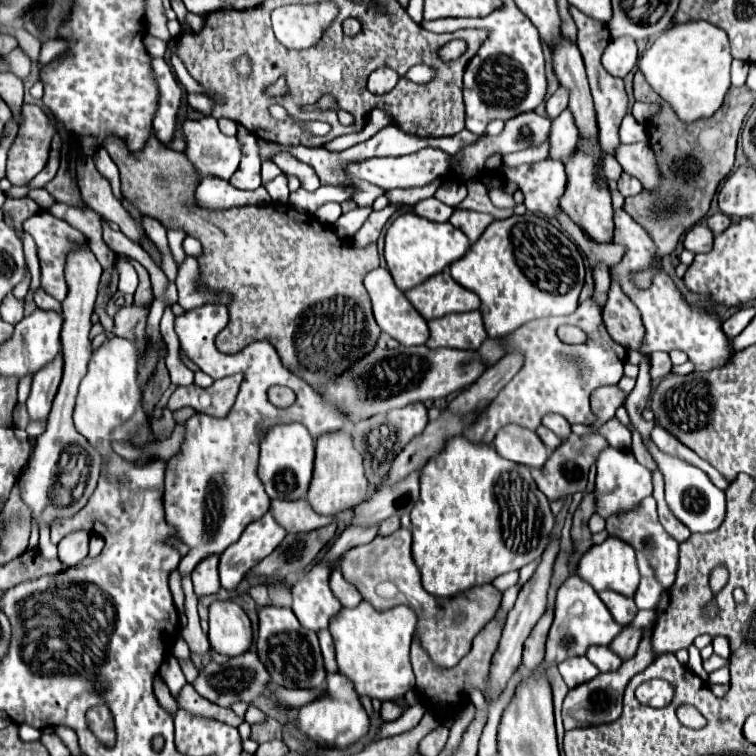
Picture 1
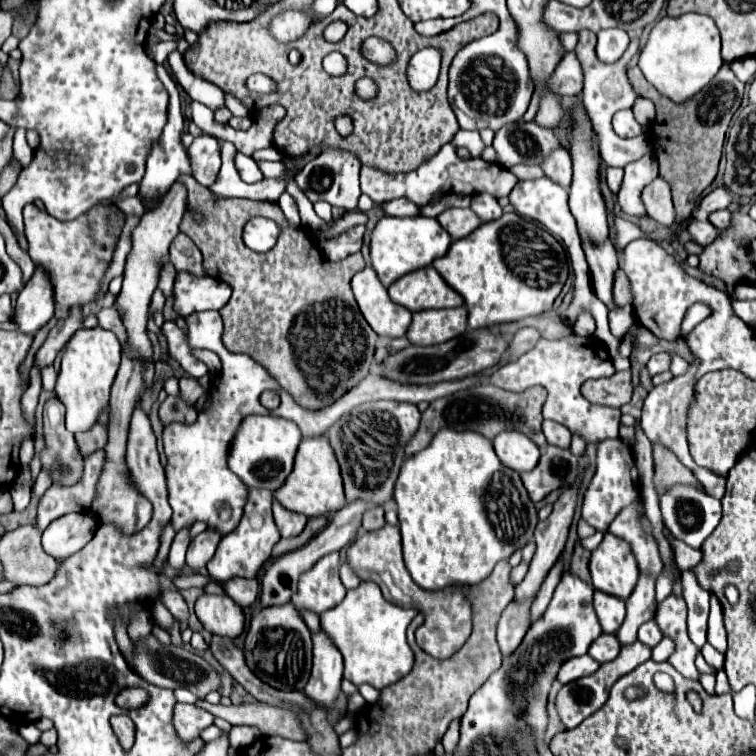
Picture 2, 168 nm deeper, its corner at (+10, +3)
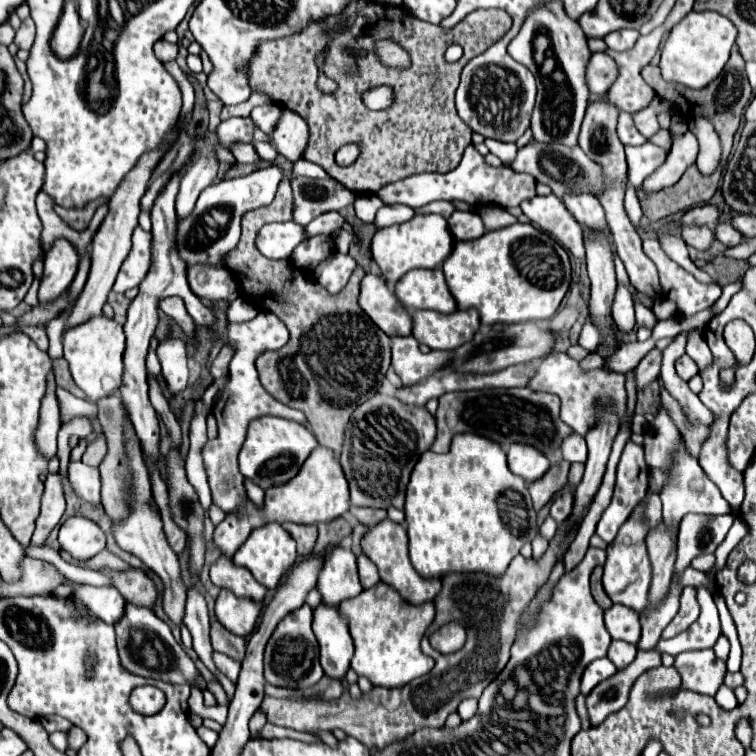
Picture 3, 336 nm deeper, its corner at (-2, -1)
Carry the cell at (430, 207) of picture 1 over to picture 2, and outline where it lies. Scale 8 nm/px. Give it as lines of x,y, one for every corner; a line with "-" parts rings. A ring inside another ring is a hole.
396,198
390,202
384,202
384,212
388,216
420,216
420,206
410,200

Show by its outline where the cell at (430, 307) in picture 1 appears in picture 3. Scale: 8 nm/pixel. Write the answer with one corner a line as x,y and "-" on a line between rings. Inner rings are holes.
442,268
406,272
396,284
396,296
406,308
436,310
442,314
456,310
456,302
446,286

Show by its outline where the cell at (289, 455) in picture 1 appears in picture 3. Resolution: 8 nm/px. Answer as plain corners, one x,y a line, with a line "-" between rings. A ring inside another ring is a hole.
276,416
256,418
250,422
246,442
240,450
240,472
264,490
270,486
286,484
290,478
298,474
302,462
316,446
318,446
316,438
304,424
288,422
286,418

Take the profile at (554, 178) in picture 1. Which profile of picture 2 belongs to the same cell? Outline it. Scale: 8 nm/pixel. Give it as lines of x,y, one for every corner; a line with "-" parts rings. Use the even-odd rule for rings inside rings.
542,176
542,178
536,178
536,180
520,180
514,186
514,190
510,192
510,204
514,206
514,210
520,216
532,218
532,220
538,220
540,224
544,224
548,228
548,232
552,232
552,236
556,236
556,240
560,240
566,246
566,252
568,252
568,258
570,258
570,264
572,264
572,270
574,270
574,288
576,288
576,292
574,292
574,300
572,300
570,308
562,314
564,324
572,326
574,324
574,318
576,318
576,312
582,312
582,310
592,312
592,316
596,320
596,338
602,340
606,344
606,348
610,350
608,354
612,356
612,362
614,362
616,370
618,372
620,370
628,370
630,368
630,362
618,354
620,340
614,338
612,332
610,332
610,328
608,328
608,308
592,292
588,262
586,262
584,250
580,246
580,236
576,236
578,234
578,228
576,228
574,216
570,214
570,208
568,208
568,190
562,188
560,184
556,184
554,180
550,180
548,176

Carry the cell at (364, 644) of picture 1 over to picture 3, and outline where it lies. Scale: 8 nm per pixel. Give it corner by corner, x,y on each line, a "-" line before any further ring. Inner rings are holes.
378,582
374,588
344,600
340,612
350,620
350,634
356,646
350,666
358,676
366,676
374,686
400,688
432,670
434,660
420,650
420,640
434,620
434,602
408,604
396,588

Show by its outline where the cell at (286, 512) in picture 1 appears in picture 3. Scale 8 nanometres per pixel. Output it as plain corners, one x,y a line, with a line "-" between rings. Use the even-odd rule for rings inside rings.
286,522
282,524
286,528
288,534
292,534
292,538
296,540
298,544
298,554
300,556
310,556
312,554
312,548
316,544
316,536
318,536
318,530
316,526
304,526
304,524
292,524
292,522

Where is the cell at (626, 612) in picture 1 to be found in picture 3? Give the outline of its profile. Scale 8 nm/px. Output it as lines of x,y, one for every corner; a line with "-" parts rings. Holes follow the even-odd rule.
614,604
612,608
608,608
608,612
604,612
604,622
612,640
624,640
628,644
636,644
640,640
638,612

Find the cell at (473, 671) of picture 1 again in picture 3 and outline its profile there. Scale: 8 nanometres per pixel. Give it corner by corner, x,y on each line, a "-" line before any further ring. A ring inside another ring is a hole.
566,522
560,524
542,558
526,560
518,554
502,576
488,576
484,572
446,574
442,578
442,590
434,598
436,620
422,638
422,650
436,660
436,666
428,674
394,690
374,686
370,692
364,692
358,700
352,698
350,692
344,692
340,700
330,702
316,698
280,700
266,696
260,708
264,708
268,722
302,732
340,728
348,736
358,738
372,750
380,750
396,740
402,740
406,734
412,734
418,728
444,726
446,716
450,712
456,712
458,704
464,698
478,698
484,692
484,688
502,672
510,658
510,646
516,638
516,624
522,612
528,608
536,592
548,582
552,566
562,558
574,536
576,534
568,530
-
452,620
462,620
462,624
466,624
466,644
458,652
440,654
430,646
428,634

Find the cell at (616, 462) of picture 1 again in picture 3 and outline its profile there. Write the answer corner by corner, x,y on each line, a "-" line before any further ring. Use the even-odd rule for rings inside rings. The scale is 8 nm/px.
632,440
626,442
622,458
618,462
616,470
616,488
610,506
604,510
600,518
600,528
596,528
596,534
610,544
616,538
618,528
628,520
636,504
644,498
648,488
648,464
644,462
644,450
642,446
634,444

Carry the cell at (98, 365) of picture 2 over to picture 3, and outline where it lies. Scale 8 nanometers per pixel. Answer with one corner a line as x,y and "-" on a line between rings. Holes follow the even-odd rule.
104,314
92,316
80,326
66,328
62,334
62,346
64,346
64,358
68,360
72,378
80,390
86,392
86,396
96,402
104,396
114,394
120,388
122,380
122,354
124,354
124,330
122,324
118,324
114,318
106,318

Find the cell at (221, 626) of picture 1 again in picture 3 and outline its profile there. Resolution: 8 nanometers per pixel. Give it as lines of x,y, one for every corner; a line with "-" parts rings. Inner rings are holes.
220,590
216,598
216,616
224,628
240,636
250,636
256,628
258,616
262,612
262,602
240,598
232,590

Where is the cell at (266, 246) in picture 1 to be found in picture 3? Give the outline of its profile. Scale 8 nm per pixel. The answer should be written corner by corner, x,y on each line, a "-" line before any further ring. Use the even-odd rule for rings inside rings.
278,154
276,160
272,160
272,162
262,160
260,164
248,164
246,172
254,172
254,170
268,168
268,166
278,166
284,172
284,178
282,178
282,182
278,186
278,194
272,200
272,204
268,204
264,208
258,208
258,210
248,211
243,215
241,237
236,250
232,250
226,256
226,266
240,280
240,286
244,290
244,298
250,300
256,308
268,310
268,312
274,312
276,316
280,316
280,320
290,330
290,342
282,350
264,352
256,360
256,368
258,368
258,376
260,376
262,386
276,400
280,400
282,404
290,406
290,408
296,408
296,410
302,410
306,420
308,420
308,428
316,436
318,444
326,446
326,448
332,448
334,456
340,458
342,442
344,442
344,430
346,430
346,424
348,424
354,408
358,404
362,404
364,400
372,398
382,386
382,380
384,380
386,370
390,366
390,338
358,306
360,280
364,278
364,270
360,266
358,266
358,272
354,272
350,276
346,288
340,294
334,296
334,294
328,294
318,282
308,278
302,270
294,268
290,264
290,260
270,260
270,258
260,254
260,250
254,244
260,228
264,224
270,224
270,222
288,222
288,220
292,220
292,188
290,188
288,176
292,174
294,164

